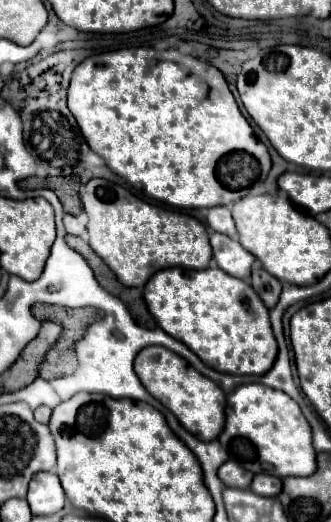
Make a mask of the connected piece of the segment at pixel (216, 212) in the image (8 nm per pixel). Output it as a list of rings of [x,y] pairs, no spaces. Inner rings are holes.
[[[212,207],[208,213],[208,223],[218,233],[224,233],[228,237],[238,237],[238,231],[234,227],[234,219],[232,219],[228,207]]]

